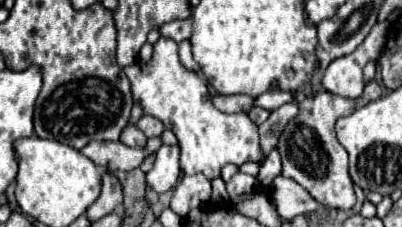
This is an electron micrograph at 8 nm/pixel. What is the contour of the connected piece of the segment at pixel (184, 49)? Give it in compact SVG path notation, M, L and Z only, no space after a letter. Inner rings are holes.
M181 41L181 43L179 43L179 57L181 57L181 63L183 63L187 69L199 71L199 67L197 67L193 55L191 55L191 43L189 43L189 41Z

